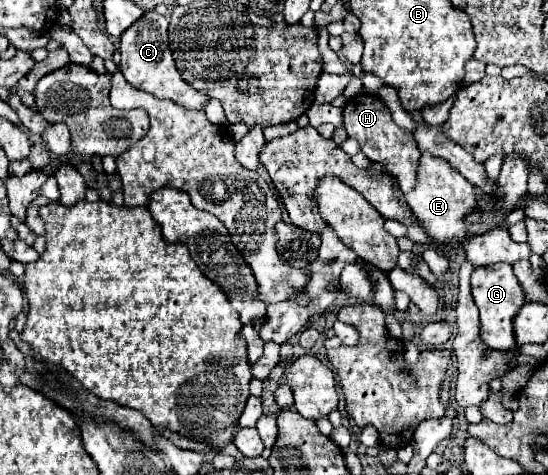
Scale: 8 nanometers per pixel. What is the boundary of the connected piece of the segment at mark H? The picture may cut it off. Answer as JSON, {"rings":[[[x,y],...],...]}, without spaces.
{"rings":[[[361,93],[353,99],[349,99],[345,109],[343,109],[343,121],[345,121],[347,135],[351,139],[359,141],[363,155],[369,157],[371,161],[383,163],[385,169],[393,177],[397,177],[403,193],[409,193],[413,189],[413,185],[417,185],[415,177],[417,177],[417,163],[419,163],[419,157],[421,157],[417,143],[411,135],[407,135],[401,127],[395,125],[395,121],[391,119],[389,107],[379,97],[369,95],[369,93]]]}

